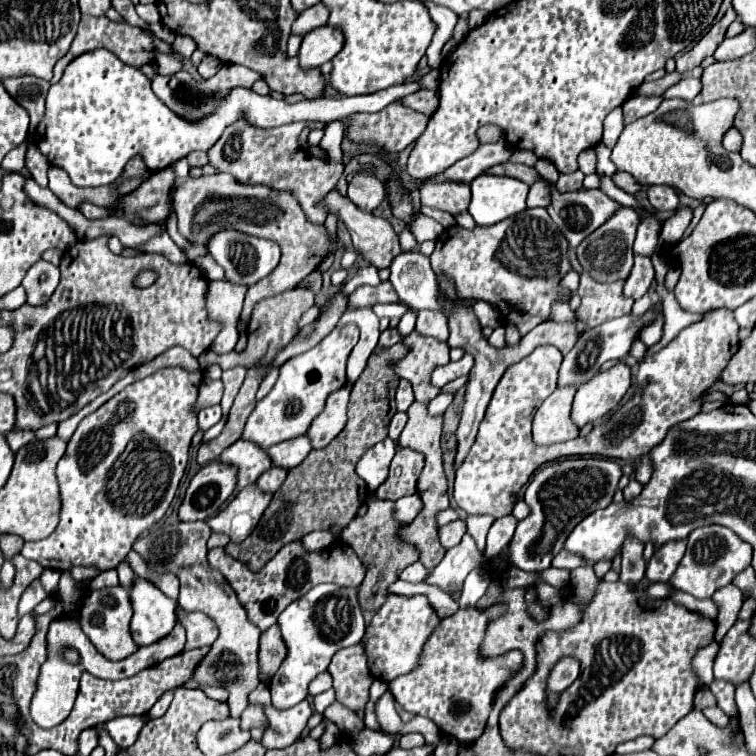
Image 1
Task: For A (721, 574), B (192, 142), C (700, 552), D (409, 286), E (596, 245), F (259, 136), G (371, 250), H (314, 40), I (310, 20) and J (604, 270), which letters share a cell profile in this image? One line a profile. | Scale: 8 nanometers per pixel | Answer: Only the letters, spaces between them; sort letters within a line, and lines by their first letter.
A C
B
D
E J
F
G
H
I

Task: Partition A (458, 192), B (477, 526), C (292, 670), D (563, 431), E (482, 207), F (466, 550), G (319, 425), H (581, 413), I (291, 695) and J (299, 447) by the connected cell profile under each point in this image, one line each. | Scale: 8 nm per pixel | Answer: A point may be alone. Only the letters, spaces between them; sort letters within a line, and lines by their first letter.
A
B
C I
D
E
F
G
H
J

